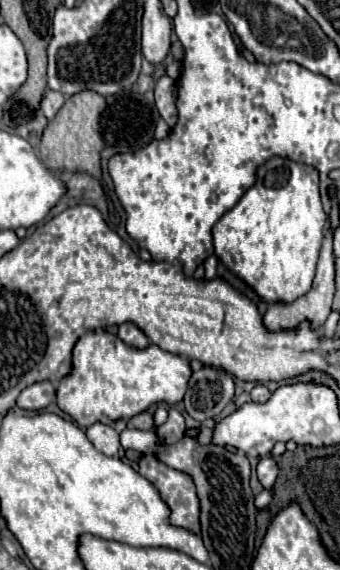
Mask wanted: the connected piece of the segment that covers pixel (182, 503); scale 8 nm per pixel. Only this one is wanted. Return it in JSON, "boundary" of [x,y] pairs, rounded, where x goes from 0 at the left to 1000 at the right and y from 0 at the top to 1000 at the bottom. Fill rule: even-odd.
{"boundary":[[[424,798],[412,805],[412,833],[453,847],[471,861],[482,882],[500,889],[500,914],[524,925],[547,925],[571,935],[588,935],[582,904],[588,882],[565,840],[547,830],[512,826],[465,809],[453,798]]]}

